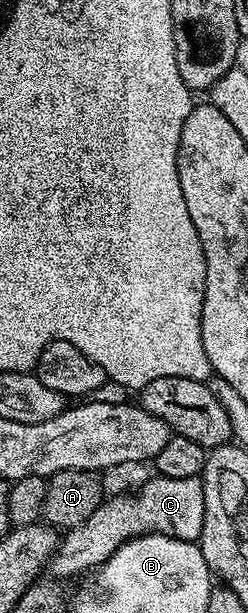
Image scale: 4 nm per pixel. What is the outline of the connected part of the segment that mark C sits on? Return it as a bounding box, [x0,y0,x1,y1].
[47,474,206,577]

